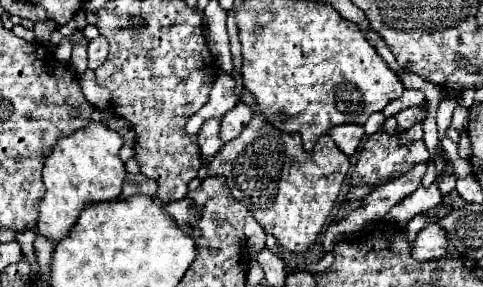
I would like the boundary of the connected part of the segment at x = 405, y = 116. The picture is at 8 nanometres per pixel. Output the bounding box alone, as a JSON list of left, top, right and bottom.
[396,108,426,130]

